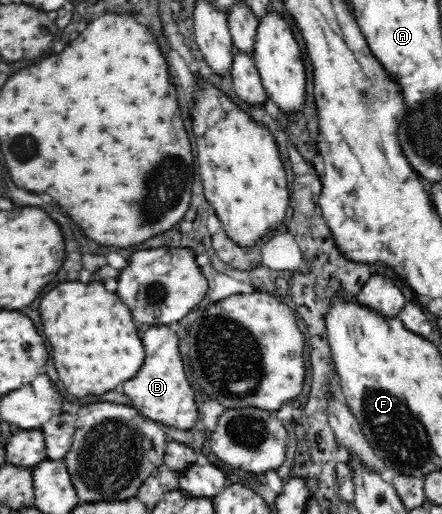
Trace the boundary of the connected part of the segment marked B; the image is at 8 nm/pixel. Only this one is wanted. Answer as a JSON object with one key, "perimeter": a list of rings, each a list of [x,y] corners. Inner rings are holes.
{"perimeter":[[[154,326],[148,332],[142,334],[142,342],[144,342],[144,350],[146,350],[146,362],[140,368],[140,372],[136,374],[136,378],[124,382],[124,394],[134,402],[132,406],[138,412],[142,412],[144,416],[152,418],[152,421],[156,420],[156,422],[168,424],[168,426],[165,426],[167,429],[170,426],[174,426],[178,430],[194,428],[196,422],[198,422],[198,410],[196,410],[196,402],[194,402],[194,390],[190,388],[186,372],[184,372],[184,366],[182,366],[182,356],[180,356],[180,350],[178,350],[176,332],[172,332],[168,326]]]}

